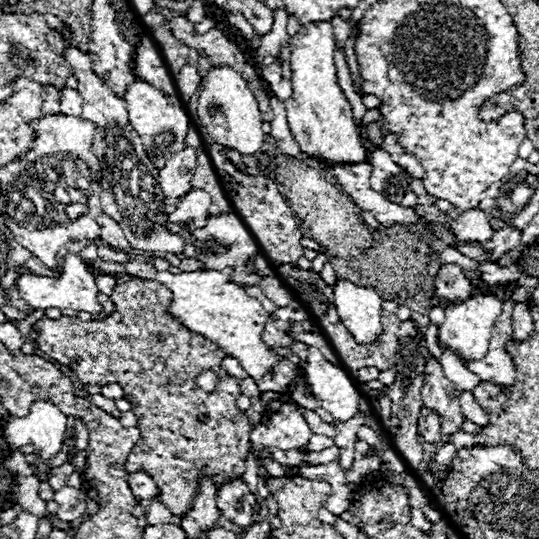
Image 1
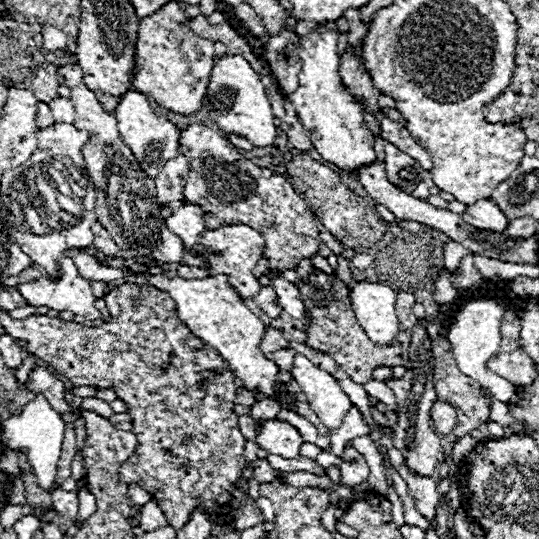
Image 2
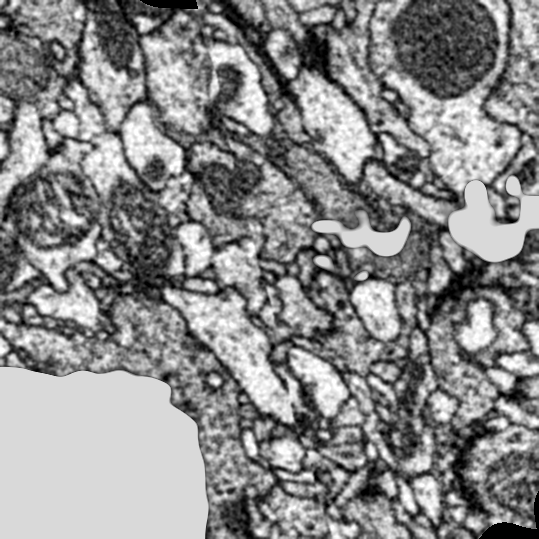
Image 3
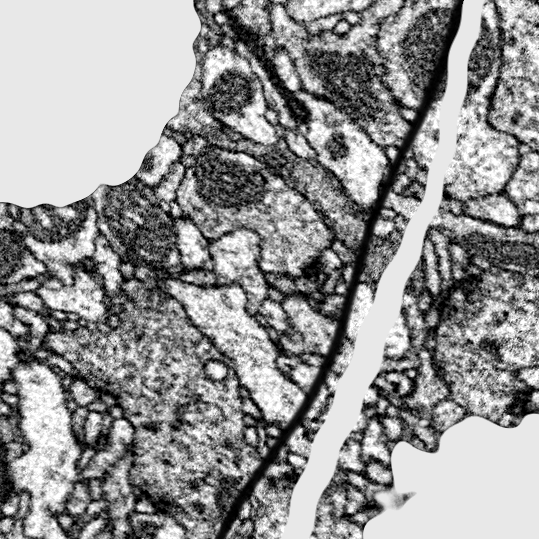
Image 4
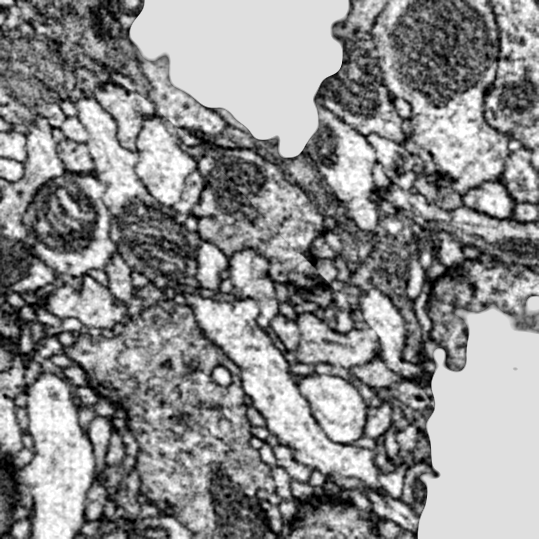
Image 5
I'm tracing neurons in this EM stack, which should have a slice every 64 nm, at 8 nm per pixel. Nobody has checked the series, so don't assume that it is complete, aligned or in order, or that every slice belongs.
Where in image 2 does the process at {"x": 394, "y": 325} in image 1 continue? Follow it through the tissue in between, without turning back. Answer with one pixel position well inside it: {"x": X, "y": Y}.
{"x": 334, "y": 329}

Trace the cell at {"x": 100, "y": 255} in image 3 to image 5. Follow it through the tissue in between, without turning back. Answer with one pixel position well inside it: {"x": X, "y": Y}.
{"x": 120, "y": 273}

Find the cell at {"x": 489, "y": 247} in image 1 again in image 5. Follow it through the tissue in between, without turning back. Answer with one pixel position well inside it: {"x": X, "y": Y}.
{"x": 524, "y": 212}

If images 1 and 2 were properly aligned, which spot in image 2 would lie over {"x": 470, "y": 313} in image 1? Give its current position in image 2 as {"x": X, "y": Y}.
{"x": 480, "y": 307}

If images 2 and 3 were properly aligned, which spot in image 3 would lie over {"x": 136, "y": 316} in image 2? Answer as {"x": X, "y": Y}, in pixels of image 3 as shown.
{"x": 139, "y": 326}

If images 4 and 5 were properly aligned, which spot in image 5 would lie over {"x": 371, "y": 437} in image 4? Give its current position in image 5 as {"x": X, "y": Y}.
{"x": 380, "y": 447}

